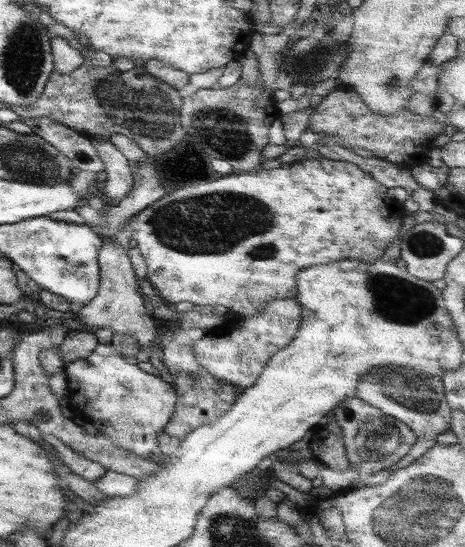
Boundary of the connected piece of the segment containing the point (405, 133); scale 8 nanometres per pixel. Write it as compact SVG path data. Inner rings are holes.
M338 88L317 100L310 117L311 131L322 137L335 139L342 145L360 148L372 152L373 158L382 159L412 169L426 164L432 151L432 141L436 135L444 132L444 122L436 118L422 117L403 109L392 116L382 116L370 111L358 94L350 88Z

